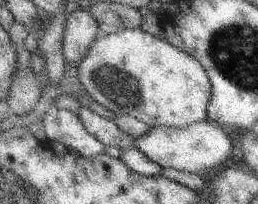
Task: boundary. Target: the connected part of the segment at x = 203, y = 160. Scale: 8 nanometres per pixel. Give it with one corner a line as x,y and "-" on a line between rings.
208,120
190,124
186,128
158,125
150,127
148,132
134,138
134,148
146,154
152,162
164,168
174,168
180,172
192,172
197,175
213,172
222,167
222,164
226,164
230,156
234,158
232,144
232,132

